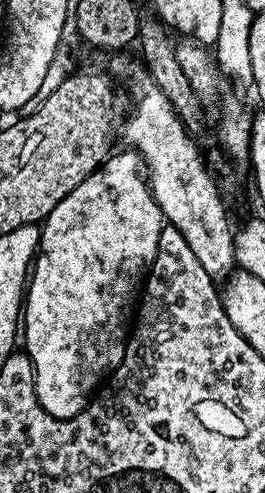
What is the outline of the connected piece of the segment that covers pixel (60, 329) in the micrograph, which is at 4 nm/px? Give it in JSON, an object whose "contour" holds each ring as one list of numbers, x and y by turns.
{"contour":[[125,151,107,156,98,171,48,214,24,293,24,351,34,367,36,398,48,414,61,420,83,412,99,385,120,366,132,328,132,309,158,253,164,217,144,179,143,161,137,152]]}

